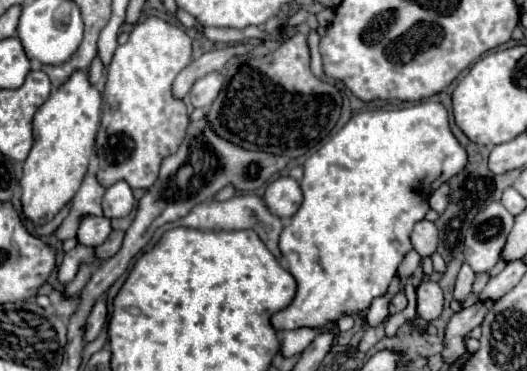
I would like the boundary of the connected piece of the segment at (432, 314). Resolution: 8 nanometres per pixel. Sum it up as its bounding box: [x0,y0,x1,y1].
[416,281,444,321]

